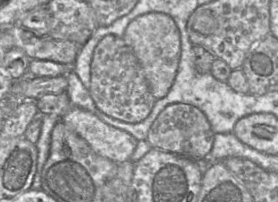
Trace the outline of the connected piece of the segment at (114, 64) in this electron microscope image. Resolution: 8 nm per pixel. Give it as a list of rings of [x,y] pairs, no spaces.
[[[113,34],[104,36],[94,50],[89,92],[99,110],[126,123],[146,119],[156,102],[136,55],[122,37]]]

